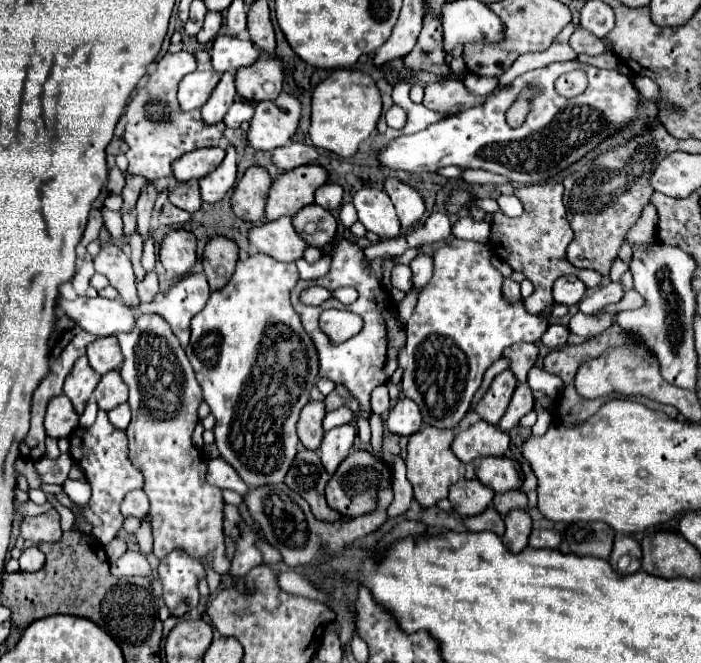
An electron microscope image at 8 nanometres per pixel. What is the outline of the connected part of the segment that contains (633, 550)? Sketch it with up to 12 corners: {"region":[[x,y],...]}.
{"region":[[616,535],[610,565],[616,569],[618,559],[628,553],[632,565],[640,569],[642,549],[630,535]]}

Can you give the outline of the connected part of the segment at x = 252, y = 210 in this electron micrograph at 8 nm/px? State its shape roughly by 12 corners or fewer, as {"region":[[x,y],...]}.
{"region":[[250,167],[236,183],[232,211],[260,221],[272,179]]}

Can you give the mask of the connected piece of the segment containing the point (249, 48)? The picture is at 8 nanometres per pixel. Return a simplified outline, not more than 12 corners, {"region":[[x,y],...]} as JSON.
{"region":[[218,35],[210,47],[218,73],[254,63],[260,49],[250,39]]}

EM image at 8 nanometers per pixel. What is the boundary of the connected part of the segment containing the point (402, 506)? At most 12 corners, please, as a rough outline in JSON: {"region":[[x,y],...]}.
{"region":[[402,459],[394,463],[392,491],[394,501],[388,515],[408,511],[412,503],[412,485],[406,479]]}

